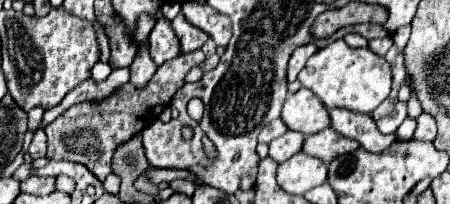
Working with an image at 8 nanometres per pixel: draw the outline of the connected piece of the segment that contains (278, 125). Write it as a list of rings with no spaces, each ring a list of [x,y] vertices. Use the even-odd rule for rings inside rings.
[[[273,120],[271,124],[267,124],[267,126],[261,130],[261,134],[259,134],[259,142],[265,142],[265,144],[269,144],[271,140],[275,140],[275,138],[283,136],[285,132],[287,132],[287,126],[285,126],[285,122],[283,122],[283,120]]]

